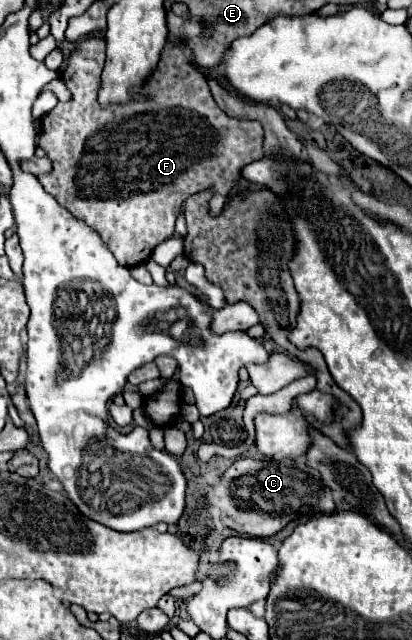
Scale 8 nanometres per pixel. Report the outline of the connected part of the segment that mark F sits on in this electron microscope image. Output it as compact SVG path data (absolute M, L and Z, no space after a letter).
M90 37L74 47L64 69L60 69L60 79L72 93L72 99L68 103L58 103L42 119L38 145L48 153L54 167L50 173L38 175L38 181L62 207L102 235L102 241L110 245L118 263L136 267L150 259L158 243L172 237L174 221L190 195L212 189L208 211L212 215L222 211L232 187L240 179L242 167L264 157L264 133L258 121L232 119L216 107L202 69L186 55L184 41L166 43L158 65L146 83L138 87L144 97L132 97L124 105L102 107L98 103L104 59L106 41L102 37Z

